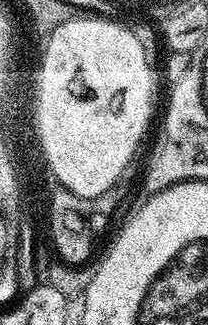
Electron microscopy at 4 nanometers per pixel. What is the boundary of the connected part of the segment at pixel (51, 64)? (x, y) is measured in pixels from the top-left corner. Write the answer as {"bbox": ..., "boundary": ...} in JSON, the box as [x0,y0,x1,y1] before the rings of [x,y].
{"bbox":[37,18,157,198],"boundary":[[[92,18],[58,22],[44,40],[39,55],[44,71],[41,71],[37,123],[41,123],[45,159],[62,186],[83,198],[95,198],[111,189],[127,163],[135,159],[137,146],[153,119],[153,90],[157,87],[153,67],[136,32],[121,21]]]}

